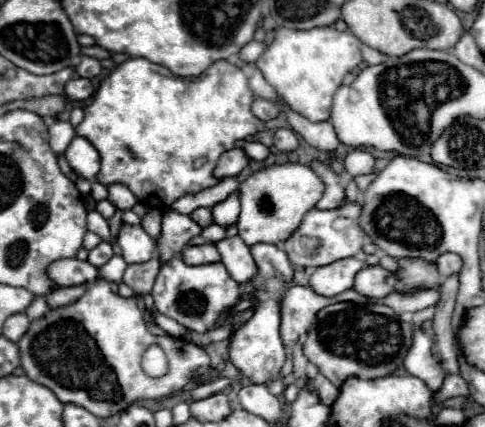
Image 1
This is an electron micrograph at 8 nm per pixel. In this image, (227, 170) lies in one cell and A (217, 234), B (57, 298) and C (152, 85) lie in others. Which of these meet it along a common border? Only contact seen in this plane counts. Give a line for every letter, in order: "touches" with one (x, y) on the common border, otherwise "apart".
A: apart
B: apart
C: touches (219, 158)

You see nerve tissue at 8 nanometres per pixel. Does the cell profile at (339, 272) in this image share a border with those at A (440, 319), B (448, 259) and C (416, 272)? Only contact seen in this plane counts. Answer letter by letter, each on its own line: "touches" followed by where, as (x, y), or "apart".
A: apart
B: apart
C: apart

